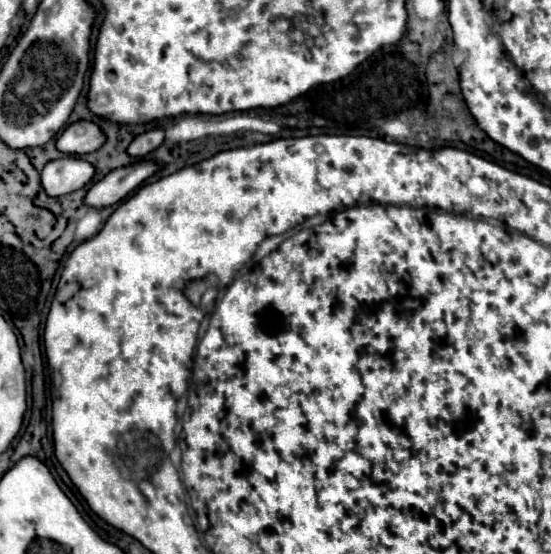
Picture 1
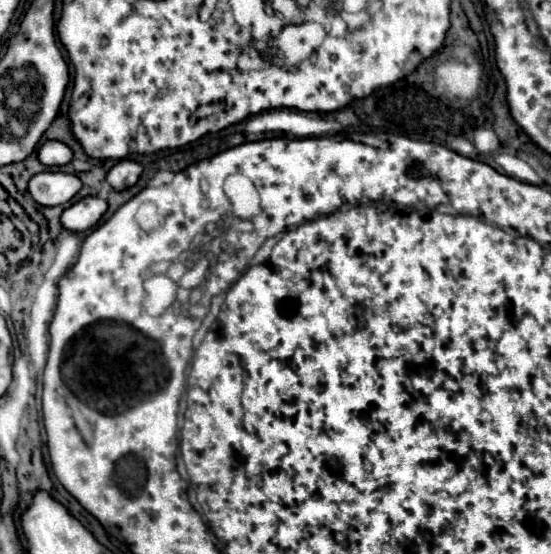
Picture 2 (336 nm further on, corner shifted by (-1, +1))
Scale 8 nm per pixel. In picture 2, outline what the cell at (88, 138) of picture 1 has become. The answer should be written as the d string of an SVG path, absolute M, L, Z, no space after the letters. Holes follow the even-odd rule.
M57 140L45 142L37 152L39 162L45 166L63 166L71 160L71 156L73 156L71 150L63 142L57 142Z

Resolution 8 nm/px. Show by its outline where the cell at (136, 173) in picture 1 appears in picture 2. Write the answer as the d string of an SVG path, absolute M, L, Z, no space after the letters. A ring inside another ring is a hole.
M87 196L87 198L75 202L73 206L69 206L61 214L61 224L69 232L85 232L99 222L99 218L105 214L105 210L107 210L105 200Z

